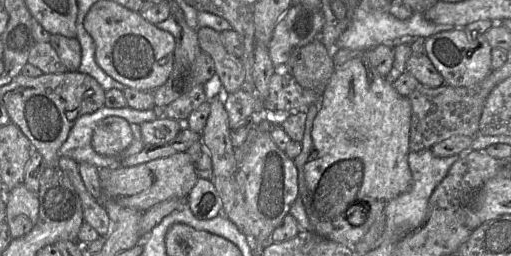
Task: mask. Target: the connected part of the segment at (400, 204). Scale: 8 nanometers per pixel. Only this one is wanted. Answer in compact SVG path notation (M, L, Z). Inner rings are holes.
M430 149L408 153L408 164L412 175L411 188L386 204L384 208L385 230L382 239L399 239L404 234L410 233L421 226L427 214L431 194L458 158L458 155L443 158L436 157Z

